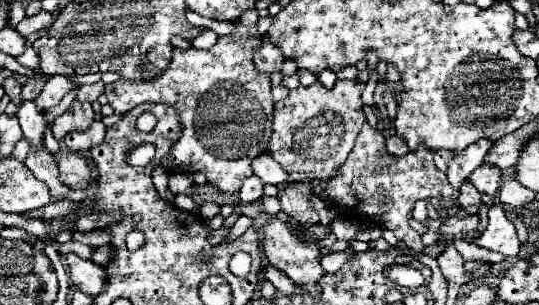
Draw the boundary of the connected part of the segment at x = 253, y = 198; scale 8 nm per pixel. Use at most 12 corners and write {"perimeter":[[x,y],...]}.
{"perimeter":[[249,176],[239,190],[241,202],[257,202],[263,182]]}

